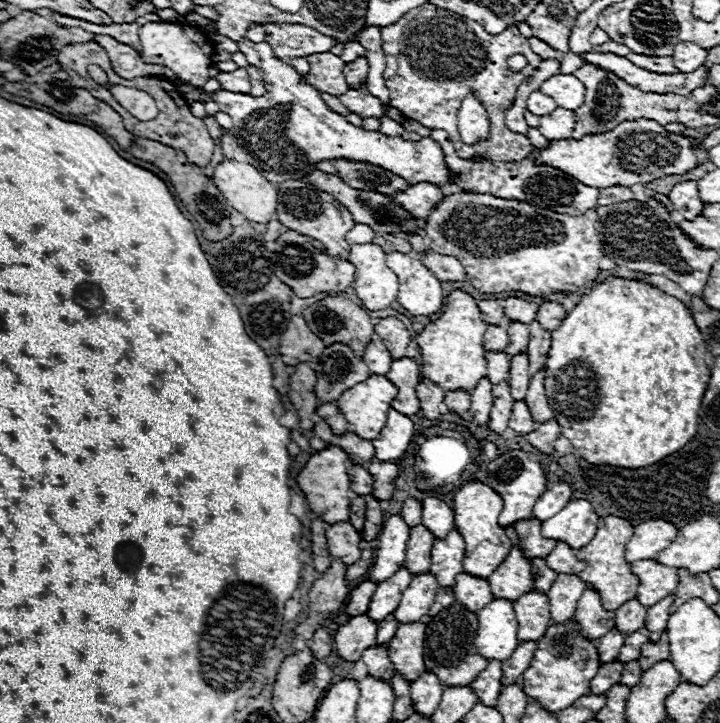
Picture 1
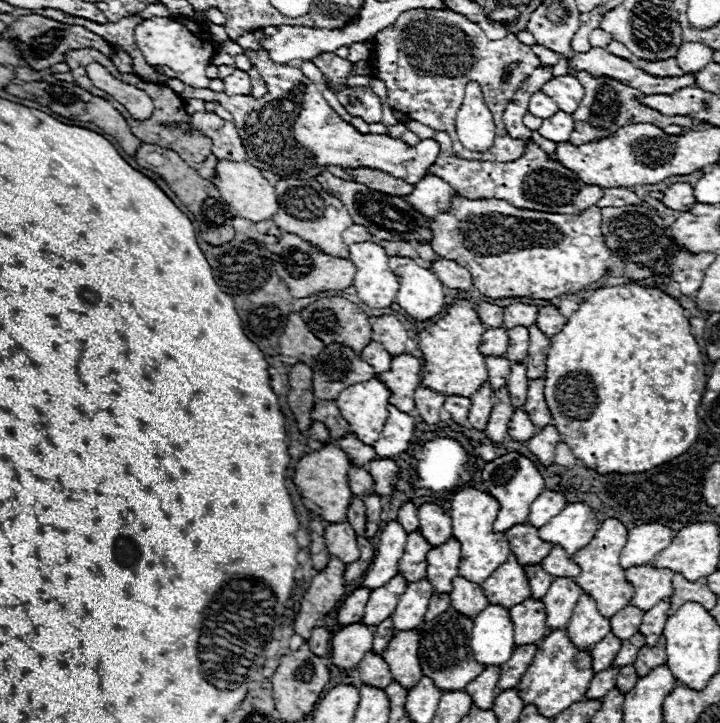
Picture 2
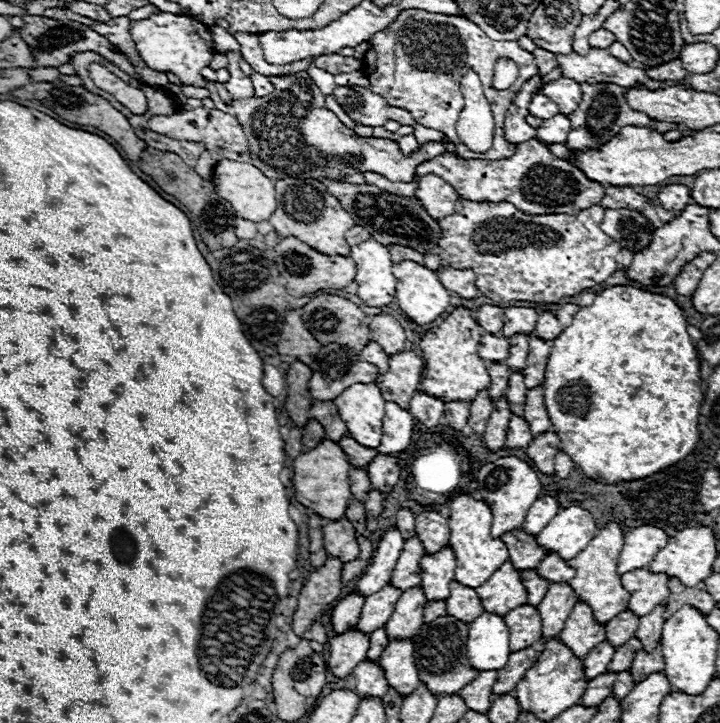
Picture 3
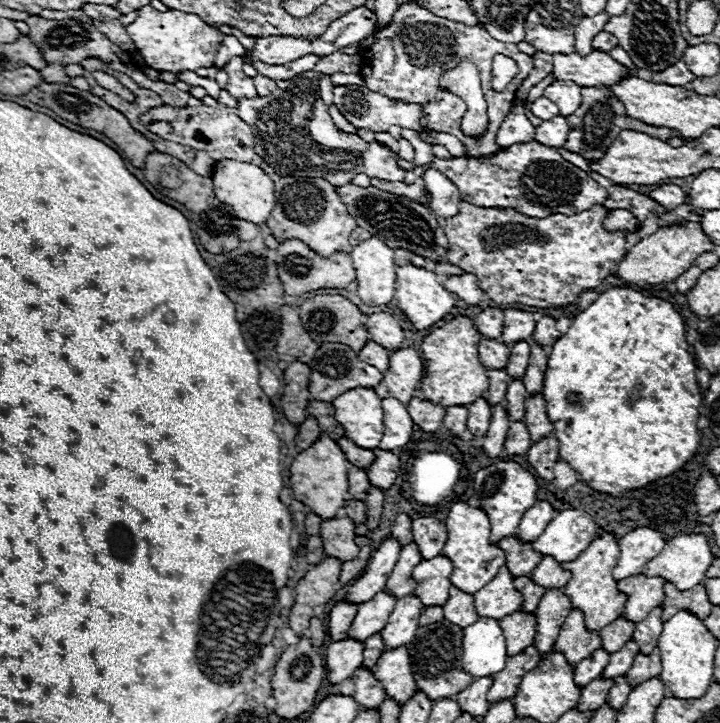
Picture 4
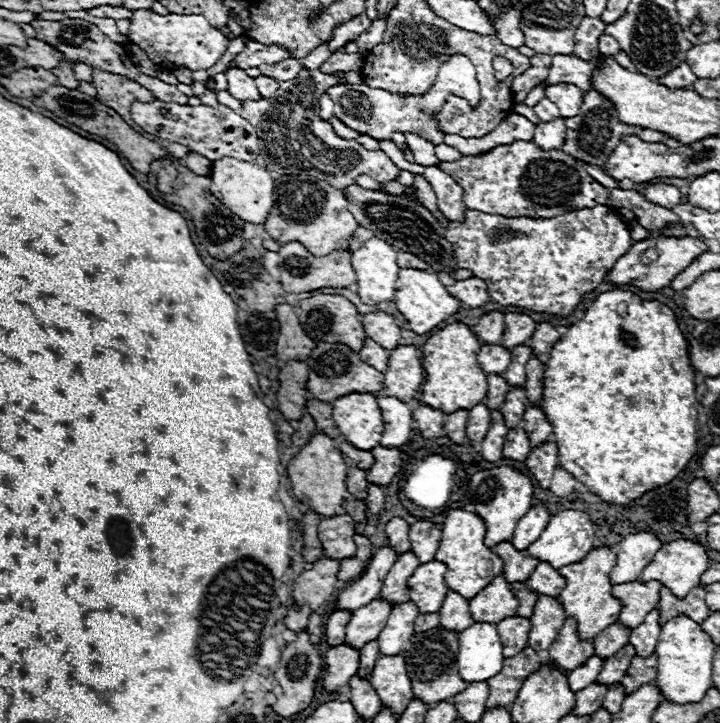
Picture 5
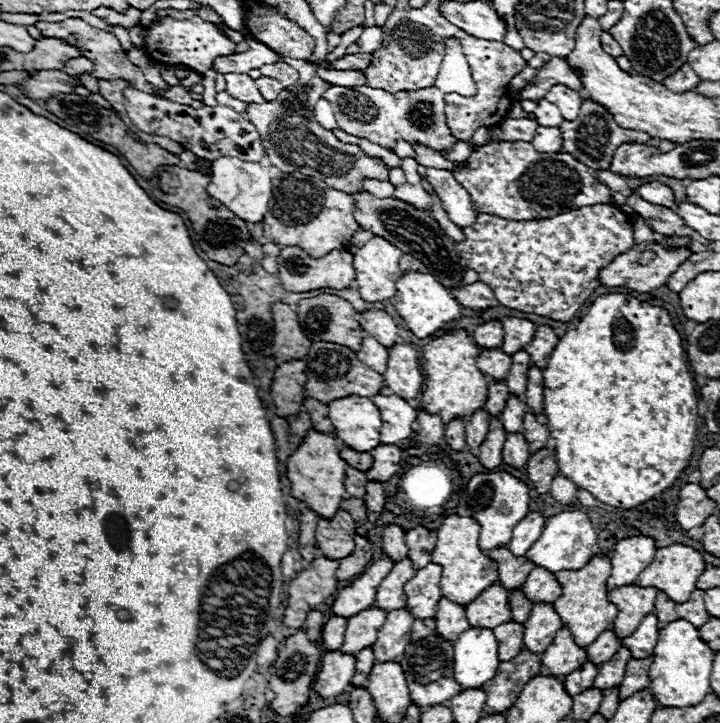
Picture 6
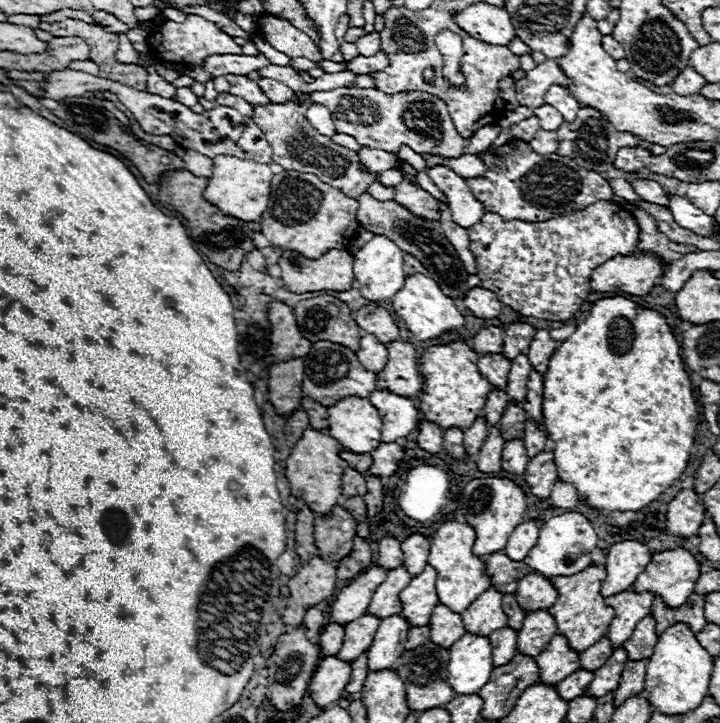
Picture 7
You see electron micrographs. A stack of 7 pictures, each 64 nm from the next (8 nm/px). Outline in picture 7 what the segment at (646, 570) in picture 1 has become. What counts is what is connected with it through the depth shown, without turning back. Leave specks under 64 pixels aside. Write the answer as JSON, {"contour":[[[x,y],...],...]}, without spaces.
{"contour":[[[626,590],[620,592],[618,596],[606,598],[606,604],[612,606],[616,612],[606,632],[610,642],[614,642],[614,648],[626,642],[628,636],[632,636],[636,624],[650,614],[652,600],[654,600],[652,592],[634,592],[634,590]]]}

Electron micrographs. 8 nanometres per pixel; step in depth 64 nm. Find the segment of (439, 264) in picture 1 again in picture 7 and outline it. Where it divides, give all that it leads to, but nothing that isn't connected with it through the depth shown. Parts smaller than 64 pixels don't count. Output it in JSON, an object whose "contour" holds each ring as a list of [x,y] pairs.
{"contour":[[[480,286],[468,290],[462,304],[468,310],[472,310],[472,314],[478,316],[478,318],[494,318],[494,316],[500,314],[500,308],[502,308],[502,304],[494,296],[494,292],[486,290],[486,288],[480,288]]]}

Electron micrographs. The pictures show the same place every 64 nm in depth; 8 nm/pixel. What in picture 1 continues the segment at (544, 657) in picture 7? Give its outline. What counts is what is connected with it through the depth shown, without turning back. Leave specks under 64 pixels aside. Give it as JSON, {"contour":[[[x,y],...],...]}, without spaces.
{"contour":[[[588,586],[586,592],[582,594],[582,598],[578,600],[574,616],[580,622],[582,632],[592,640],[602,638],[616,624],[616,612],[606,610],[602,606],[602,598],[592,586]]]}

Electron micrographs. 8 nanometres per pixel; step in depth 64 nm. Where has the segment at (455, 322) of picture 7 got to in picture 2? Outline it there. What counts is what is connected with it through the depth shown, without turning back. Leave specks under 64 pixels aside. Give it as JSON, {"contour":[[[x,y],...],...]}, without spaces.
{"contour":[[[390,256],[390,270],[398,276],[400,284],[396,302],[412,318],[428,320],[444,308],[444,286],[432,270],[402,256]]]}

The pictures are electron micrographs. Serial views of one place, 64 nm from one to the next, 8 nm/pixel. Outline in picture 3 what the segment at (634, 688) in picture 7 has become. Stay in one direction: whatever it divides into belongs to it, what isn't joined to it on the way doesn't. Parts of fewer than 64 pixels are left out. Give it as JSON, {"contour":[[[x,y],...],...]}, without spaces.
{"contour":[[[654,648],[654,652],[644,652],[640,650],[638,656],[634,658],[634,664],[632,664],[632,676],[636,682],[644,680],[646,676],[650,676],[652,672],[658,672],[664,668],[664,658],[662,658],[662,648]]]}

